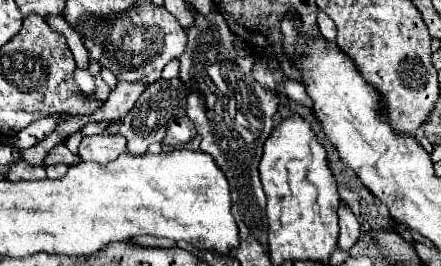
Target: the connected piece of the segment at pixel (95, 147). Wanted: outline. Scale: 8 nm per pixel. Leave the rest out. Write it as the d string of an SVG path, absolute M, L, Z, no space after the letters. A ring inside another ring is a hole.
M98 134L86 136L78 148L82 160L108 164L126 152L126 140L120 134Z

